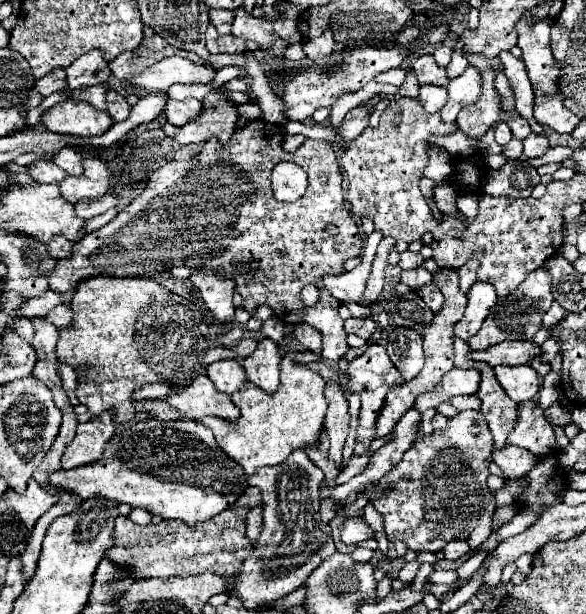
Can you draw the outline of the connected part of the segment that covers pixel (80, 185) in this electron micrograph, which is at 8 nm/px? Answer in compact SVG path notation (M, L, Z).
M84 159L84 173L60 181L60 193L66 201L77 203L83 199L96 199L107 193L110 171L100 159Z

